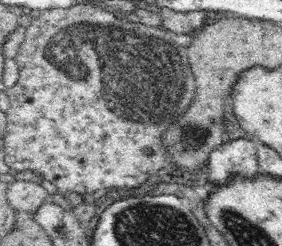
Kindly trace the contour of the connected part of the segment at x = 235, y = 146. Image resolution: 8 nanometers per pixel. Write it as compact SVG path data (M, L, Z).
M249 137L237 139L225 138L215 149L209 152L207 165L209 173L205 173L208 181L225 181L231 173L255 175L260 171L256 154L257 142Z

